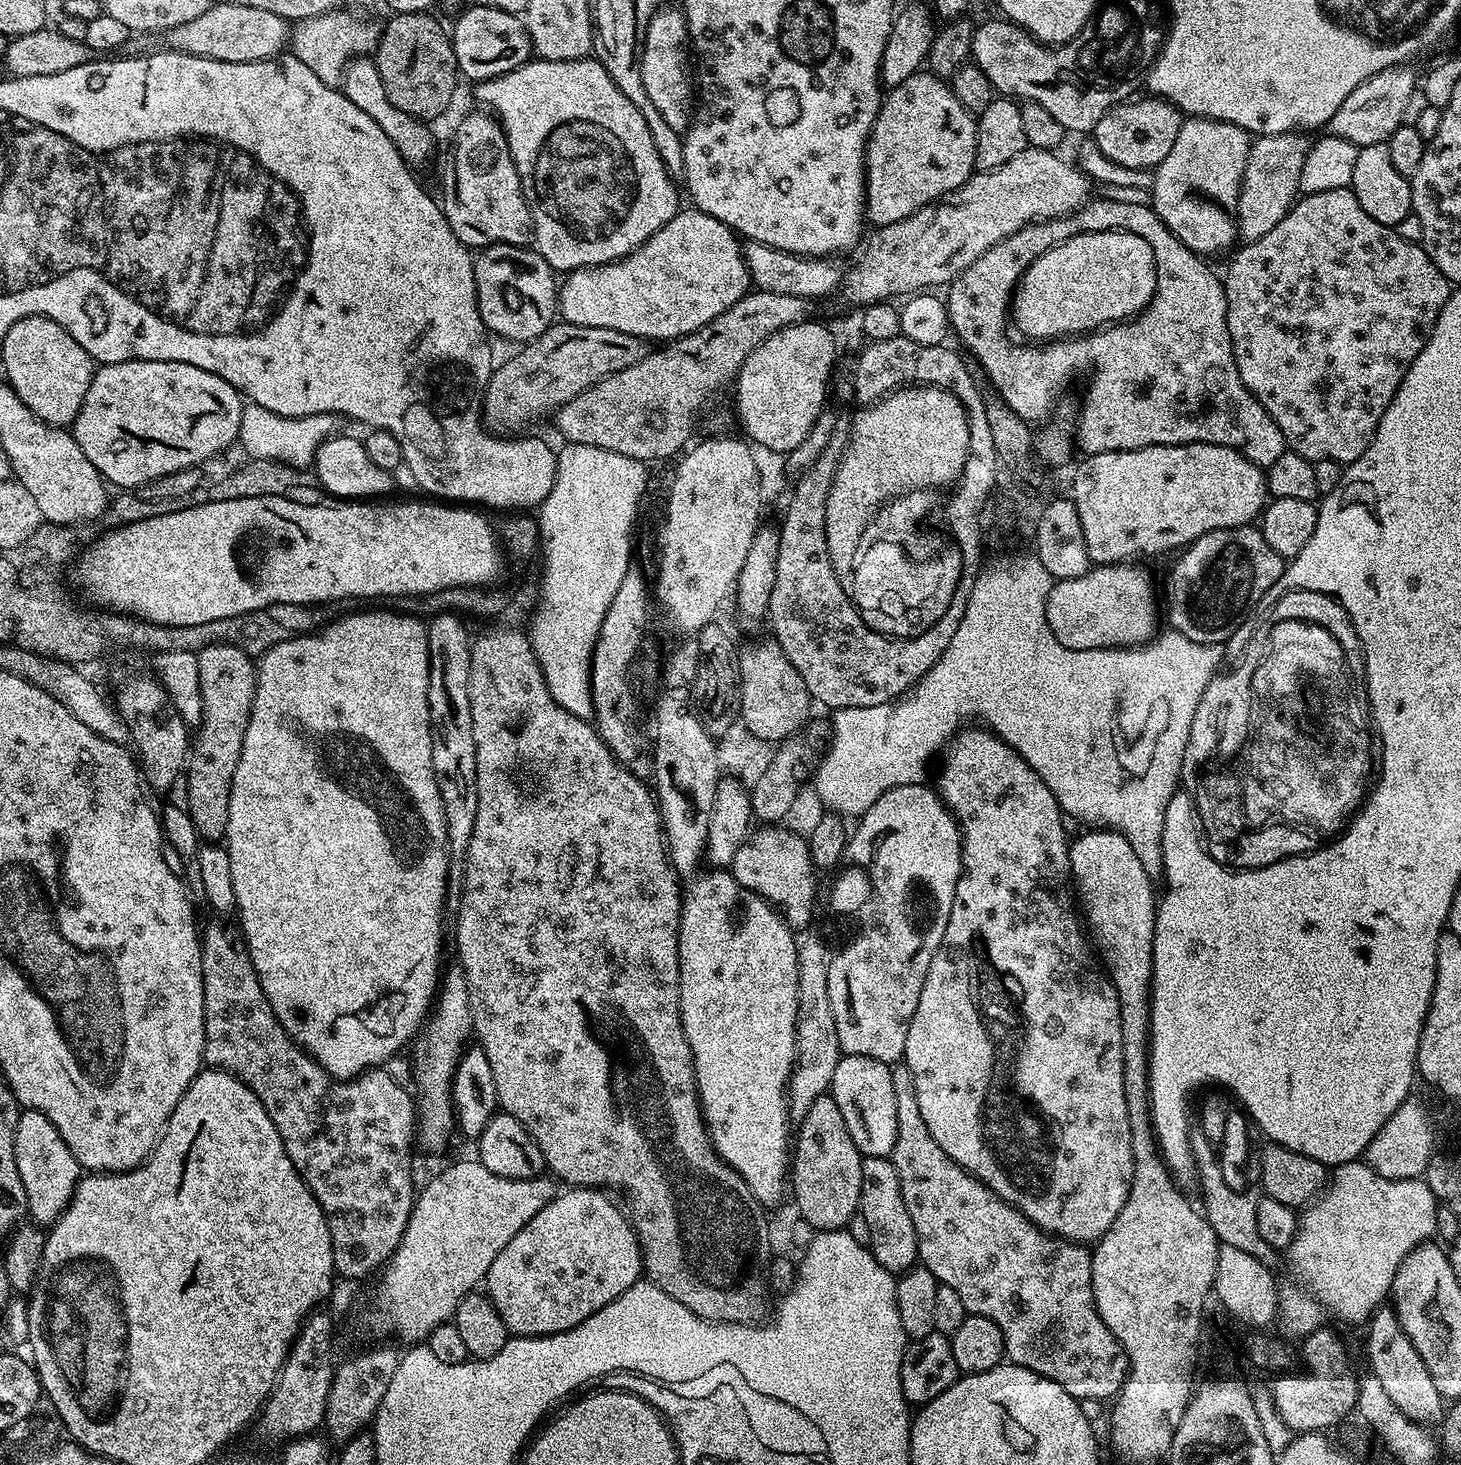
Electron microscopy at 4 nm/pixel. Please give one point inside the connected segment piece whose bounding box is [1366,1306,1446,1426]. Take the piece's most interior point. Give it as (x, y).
(1399, 1368)

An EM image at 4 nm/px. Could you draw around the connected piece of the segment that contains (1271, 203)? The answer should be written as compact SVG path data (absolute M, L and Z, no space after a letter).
M1283 132L1273 136L1256 136L1251 141L1240 187L1240 197L1234 213L1241 241L1262 238L1262 234L1274 230L1274 226L1282 222L1282 218L1292 207L1298 196L1302 162L1310 147L1308 138L1307 135L1299 132Z

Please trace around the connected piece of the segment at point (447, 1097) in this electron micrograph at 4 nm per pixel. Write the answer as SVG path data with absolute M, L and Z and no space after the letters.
M458 962L443 971L438 1001L434 1015L424 1030L422 1054L414 1066L414 1080L418 1086L416 1100L418 1103L418 1134L430 1148L438 1150L445 1146L448 1136L455 1127L455 1109L451 1105L451 1086L456 1072L465 1040L472 1034L472 1011L469 1010L469 990L466 989L465 970Z

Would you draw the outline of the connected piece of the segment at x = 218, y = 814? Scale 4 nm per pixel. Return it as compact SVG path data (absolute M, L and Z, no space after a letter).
M213 642L196 652L198 662L198 682L202 690L202 718L191 741L191 752L186 761L186 780L188 776L188 804L186 811L194 822L197 832L208 842L216 842L223 837L228 821L230 806L230 786L234 770L238 770L238 758L242 750L242 738L246 734L248 715L256 693L257 665L243 647L234 643Z

